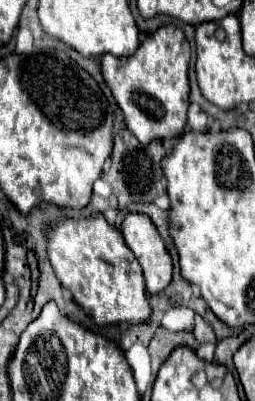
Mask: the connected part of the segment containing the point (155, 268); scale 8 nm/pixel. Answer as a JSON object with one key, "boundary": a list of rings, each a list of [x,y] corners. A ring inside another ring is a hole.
{"boundary":[[[128,213],[122,223],[122,235],[142,267],[148,293],[160,293],[172,279],[172,257],[152,219],[142,213]]]}

